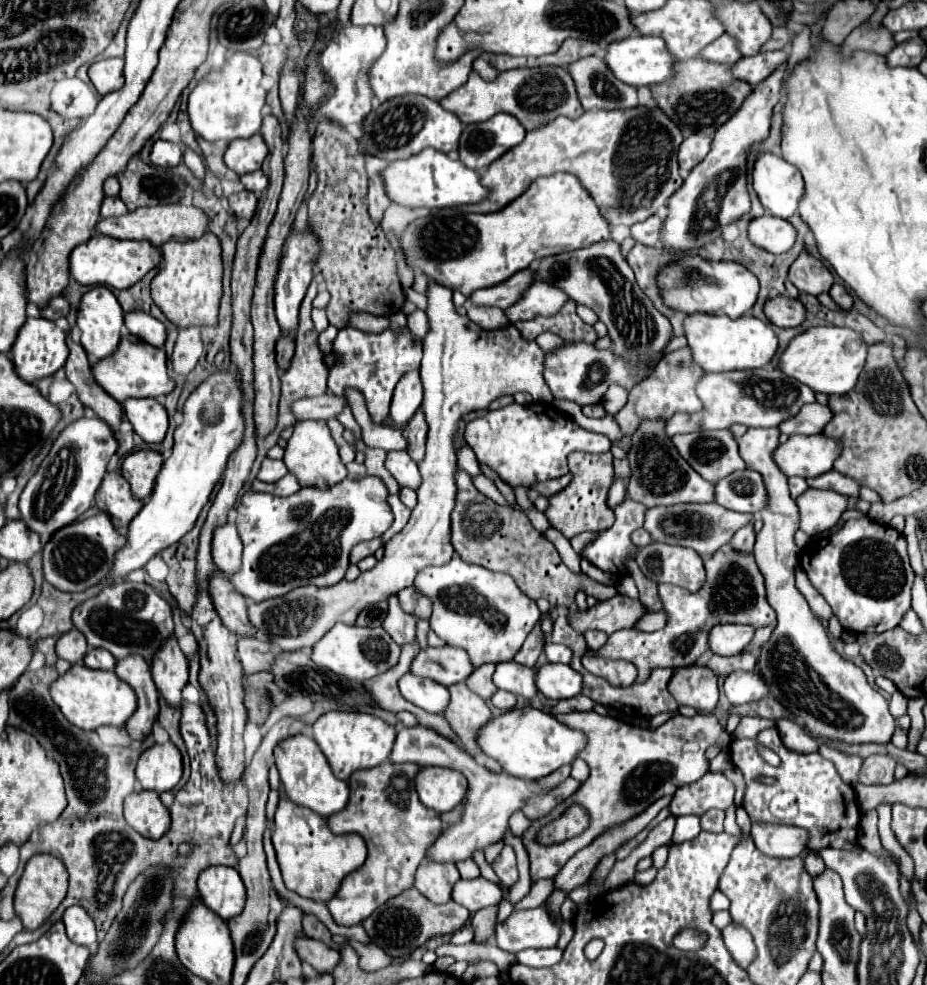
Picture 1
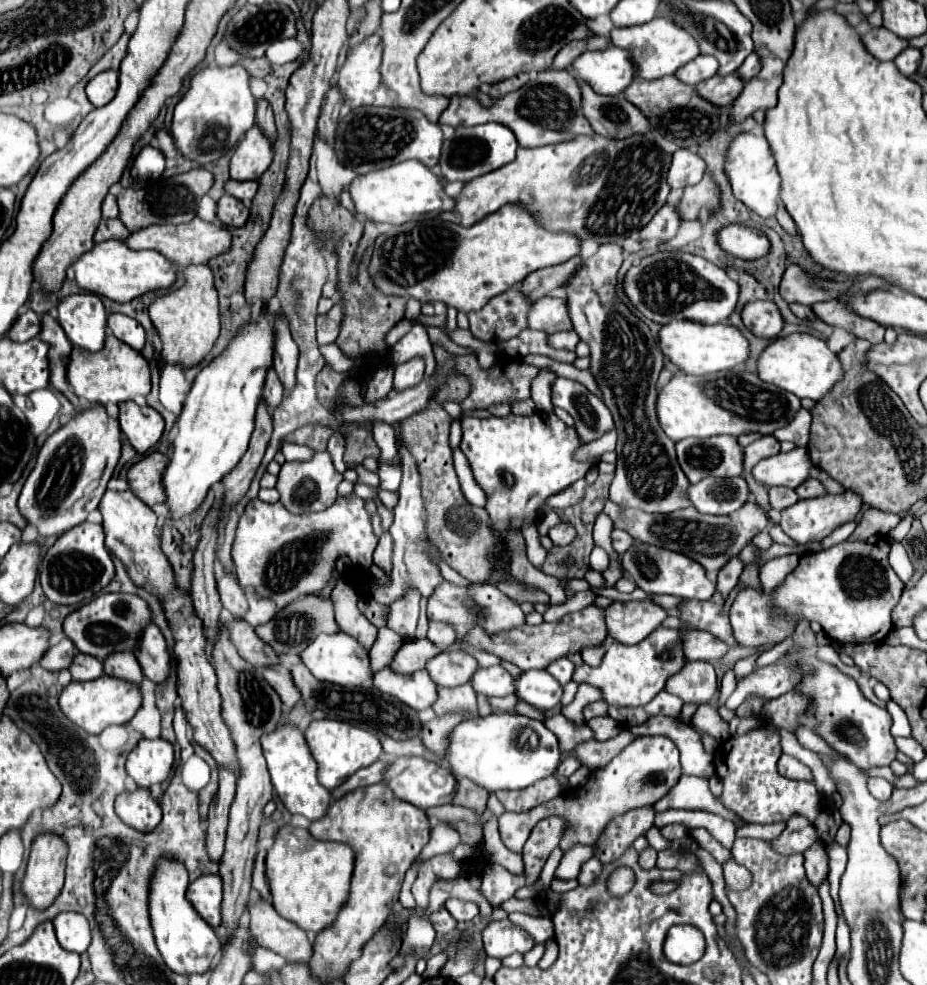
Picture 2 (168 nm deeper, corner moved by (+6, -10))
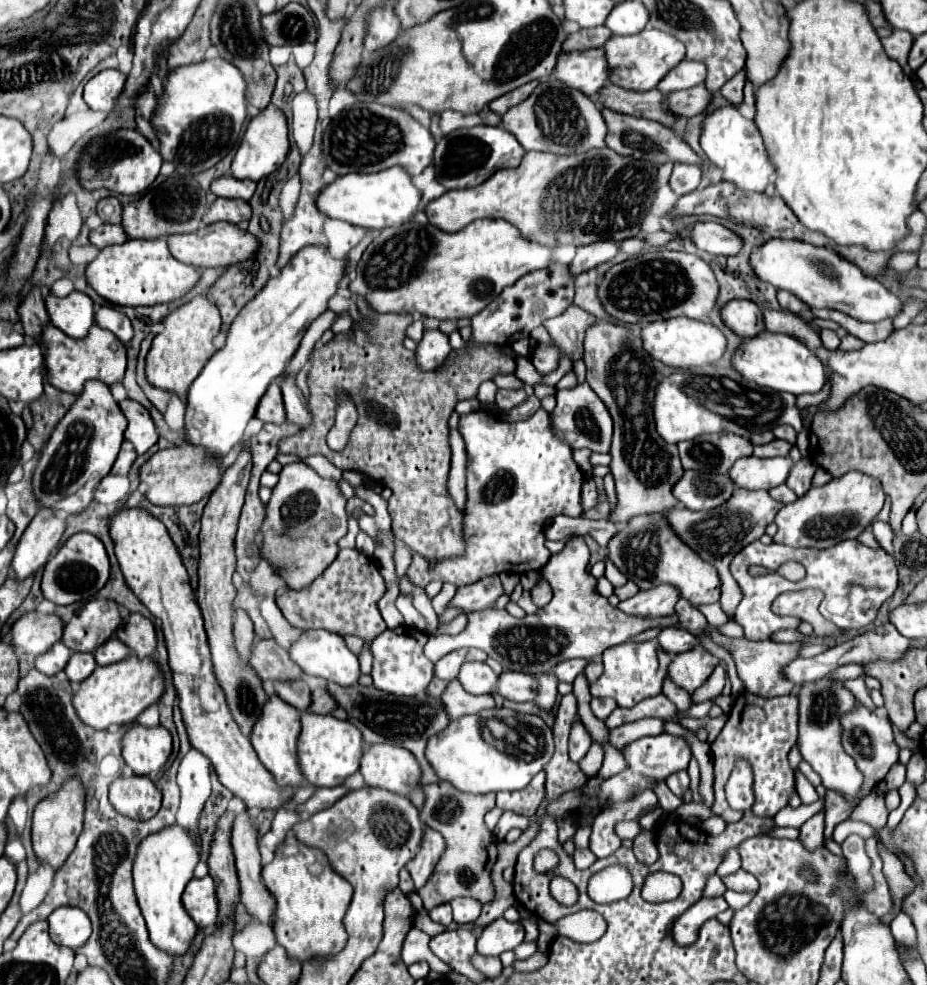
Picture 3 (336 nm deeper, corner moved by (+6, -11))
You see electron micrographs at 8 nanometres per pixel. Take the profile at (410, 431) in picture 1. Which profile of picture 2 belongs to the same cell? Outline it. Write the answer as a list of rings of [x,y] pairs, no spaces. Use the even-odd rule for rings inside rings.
[[[399,449],[401,455],[401,465],[403,465],[403,481],[399,487],[399,503],[395,507],[395,521],[389,529],[389,533],[393,535],[393,569],[391,569],[391,587],[379,587],[373,595],[375,601],[391,605],[393,601],[401,599],[407,587],[415,587],[421,597],[429,597],[433,593],[433,589],[441,583],[441,575],[437,565],[433,565],[433,561],[429,561],[429,555],[425,551],[425,543],[423,543],[423,529],[425,529],[425,509],[423,509],[423,497],[421,497],[421,477],[417,471],[417,463],[413,461],[413,455],[409,455],[407,449]]]

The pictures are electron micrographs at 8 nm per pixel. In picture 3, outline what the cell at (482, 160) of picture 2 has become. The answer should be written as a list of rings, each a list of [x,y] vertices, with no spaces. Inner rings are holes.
[[[493,126],[459,128],[437,142],[435,148],[437,180],[447,190],[473,188],[485,182],[491,174],[495,174],[501,168],[517,168],[521,164],[523,154],[525,150],[521,148],[521,144],[505,128],[493,128]]]

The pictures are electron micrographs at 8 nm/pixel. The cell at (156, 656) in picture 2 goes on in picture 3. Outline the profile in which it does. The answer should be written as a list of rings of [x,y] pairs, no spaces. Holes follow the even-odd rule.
[[[129,614],[121,622],[121,630],[117,630],[117,638],[129,646],[139,658],[147,658],[155,654],[155,628],[149,618],[141,614]]]

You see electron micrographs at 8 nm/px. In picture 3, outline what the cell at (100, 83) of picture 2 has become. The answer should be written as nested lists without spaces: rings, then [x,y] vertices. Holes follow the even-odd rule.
[[[101,70],[85,84],[85,102],[91,110],[111,114],[113,106],[117,106],[117,94],[121,94],[121,86],[125,86],[125,74],[119,70]]]

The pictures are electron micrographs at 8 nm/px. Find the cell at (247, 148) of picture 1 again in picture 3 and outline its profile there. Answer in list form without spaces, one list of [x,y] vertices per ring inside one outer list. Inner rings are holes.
[[[269,104],[265,110],[261,110],[257,116],[253,116],[247,124],[247,130],[243,134],[241,146],[233,158],[231,174],[235,178],[249,178],[253,182],[259,182],[261,178],[275,172],[289,154],[289,134],[287,134],[287,118],[283,110],[277,110],[277,106]]]

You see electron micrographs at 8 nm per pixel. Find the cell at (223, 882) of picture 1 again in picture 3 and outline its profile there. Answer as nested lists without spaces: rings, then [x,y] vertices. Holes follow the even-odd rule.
[[[193,878],[183,892],[183,906],[199,928],[213,926],[217,920],[217,896],[213,878]]]

